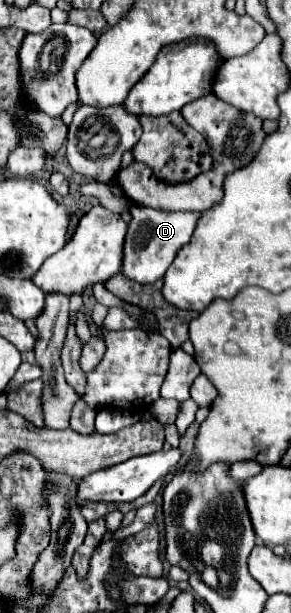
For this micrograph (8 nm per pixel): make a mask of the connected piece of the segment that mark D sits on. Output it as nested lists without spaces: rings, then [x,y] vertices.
[[[131,201],[131,223],[125,237],[123,247],[123,261],[121,261],[121,275],[135,283],[155,283],[165,275],[169,265],[175,259],[175,253],[189,243],[195,223],[199,219],[199,213],[177,213],[177,211],[159,211],[151,207],[143,207]]]

